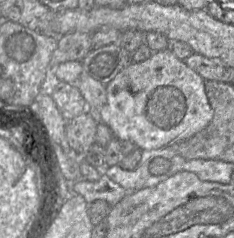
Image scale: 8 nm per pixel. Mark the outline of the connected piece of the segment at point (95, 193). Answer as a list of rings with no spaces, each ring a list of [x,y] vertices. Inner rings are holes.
[[[104,172],[97,181],[79,179],[71,183],[71,192],[84,197],[88,204],[96,200],[104,200],[111,207],[120,202],[127,194],[122,186],[111,180]]]

